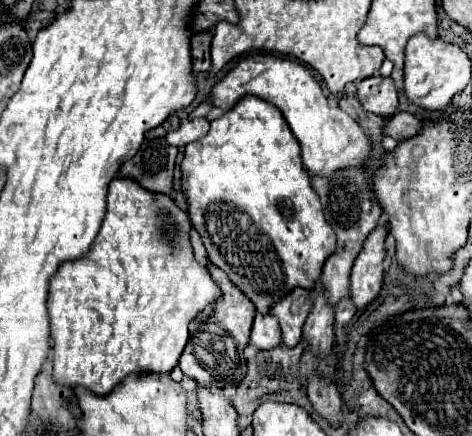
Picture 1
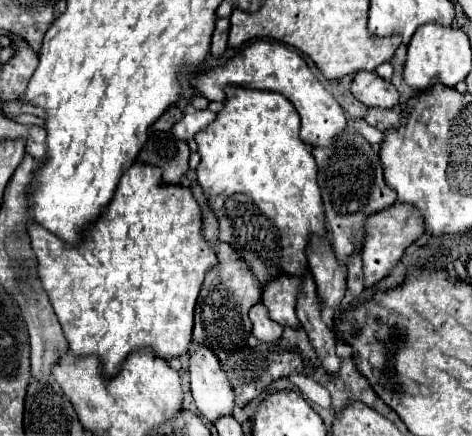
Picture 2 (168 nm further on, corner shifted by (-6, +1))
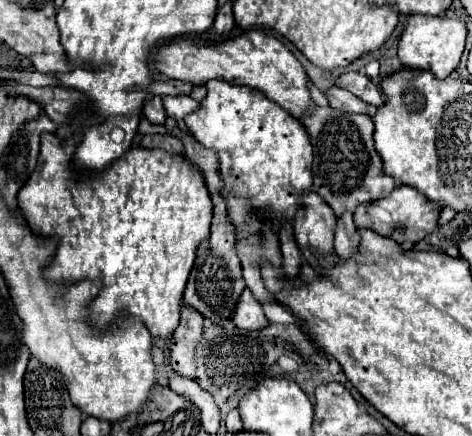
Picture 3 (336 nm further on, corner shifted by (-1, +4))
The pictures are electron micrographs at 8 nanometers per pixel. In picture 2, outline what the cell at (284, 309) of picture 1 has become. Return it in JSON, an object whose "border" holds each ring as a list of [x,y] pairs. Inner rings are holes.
{"border":[[[280,275],[278,279],[270,279],[266,287],[262,287],[262,303],[268,309],[270,319],[280,325],[298,327],[296,317],[296,297],[300,295],[302,279],[290,279],[290,275]]]}

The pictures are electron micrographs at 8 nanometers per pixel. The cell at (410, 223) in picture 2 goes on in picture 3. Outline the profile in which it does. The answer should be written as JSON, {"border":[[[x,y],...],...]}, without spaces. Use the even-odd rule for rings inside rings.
{"border":[[[397,186],[387,198],[369,202],[369,204],[361,204],[361,208],[357,208],[353,212],[355,218],[355,226],[361,228],[369,228],[385,238],[395,240],[397,244],[405,244],[405,242],[419,242],[421,238],[425,238],[427,234],[431,234],[437,228],[437,218],[439,218],[439,210],[437,204],[429,204],[429,200],[425,196],[421,196],[415,188],[409,186]]]}

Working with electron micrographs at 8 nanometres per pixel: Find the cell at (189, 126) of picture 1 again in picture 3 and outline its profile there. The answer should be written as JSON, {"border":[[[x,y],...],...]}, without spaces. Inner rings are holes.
{"border":[[[165,96],[163,104],[165,104],[165,110],[167,110],[167,116],[177,120],[177,122],[199,108],[199,102],[193,100],[191,96]]]}

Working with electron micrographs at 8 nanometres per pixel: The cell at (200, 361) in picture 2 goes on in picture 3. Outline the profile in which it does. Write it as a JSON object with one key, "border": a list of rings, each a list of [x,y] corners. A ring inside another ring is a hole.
{"border":[[[181,306],[181,324],[173,332],[173,346],[169,354],[169,364],[179,376],[187,376],[195,380],[197,366],[195,366],[195,350],[203,336],[203,320],[193,312],[193,308]]]}

